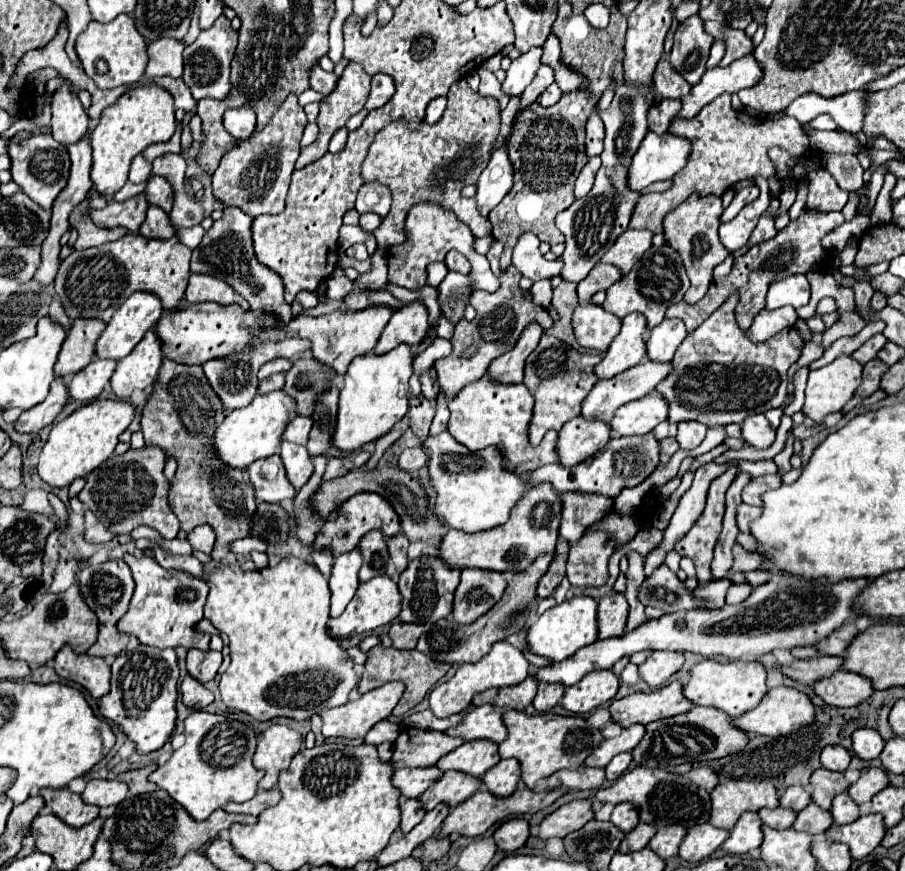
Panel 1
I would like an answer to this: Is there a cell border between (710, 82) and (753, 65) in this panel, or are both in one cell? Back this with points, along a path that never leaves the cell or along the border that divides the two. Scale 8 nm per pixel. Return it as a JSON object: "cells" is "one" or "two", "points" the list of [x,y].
{"cells":"one","points":[[715,80]]}

